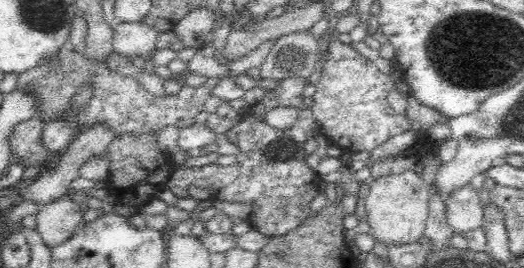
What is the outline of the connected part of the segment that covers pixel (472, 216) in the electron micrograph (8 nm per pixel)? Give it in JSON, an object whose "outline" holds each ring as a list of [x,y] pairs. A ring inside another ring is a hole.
{"outline":[[[471,184],[457,188],[446,199],[447,222],[454,234],[463,234],[481,226],[483,205]]]}

